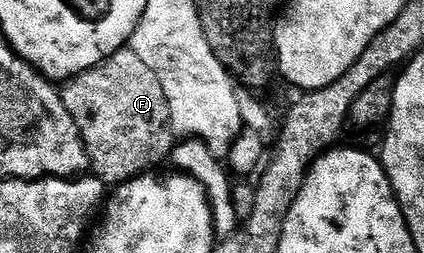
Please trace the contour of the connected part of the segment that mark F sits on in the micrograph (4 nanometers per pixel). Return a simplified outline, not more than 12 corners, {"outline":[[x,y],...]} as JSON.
{"outline":[[129,47],[61,89],[107,187],[177,138],[161,79]]}

